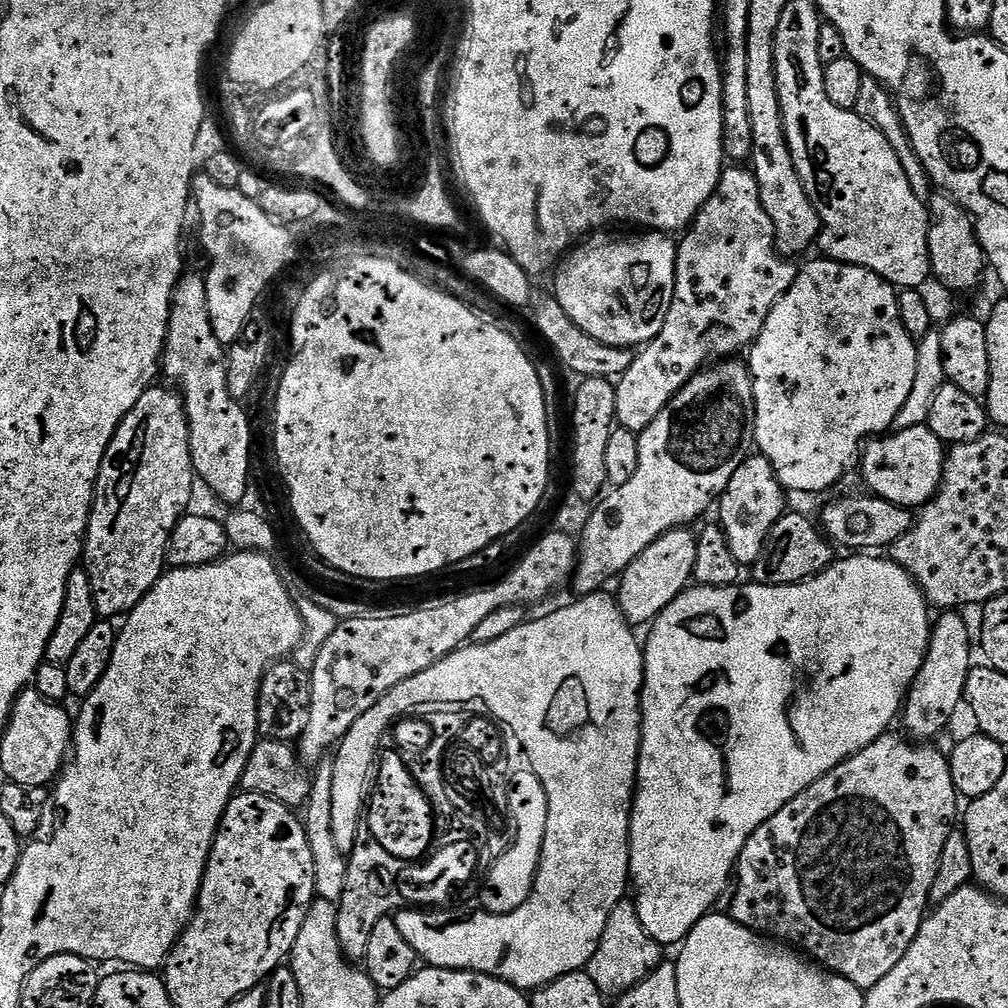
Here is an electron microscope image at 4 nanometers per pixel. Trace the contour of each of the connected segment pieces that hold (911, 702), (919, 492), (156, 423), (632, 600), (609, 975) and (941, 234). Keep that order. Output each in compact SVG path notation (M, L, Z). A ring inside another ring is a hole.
M944 610L937 616L940 617L935 617L922 670L918 670L912 687L908 689L902 709L902 724L904 720L905 728L903 731L916 742L935 741L932 739L939 732L947 730L952 715L965 703L966 678L974 667L972 661L974 636L973 633L972 636L968 633L968 624L960 617L963 615L956 610Z
M925 425L872 438L863 445L859 471L864 471L867 490L873 497L909 510L919 510L936 495L944 477L946 445Z
M149 386L144 391L142 398L138 398L134 410L130 410L130 414L126 414L126 418L118 426L118 430L114 434L114 438L102 458L102 466L96 479L96 494L92 498L92 512L88 515L88 535L84 538L82 567L90 578L96 615L100 618L116 618L112 616L120 615L120 617L123 617L136 608L138 602L142 602L144 595L159 582L160 577L166 571L164 551L170 542L170 534L174 530L176 523L180 521L180 517L189 511L188 503L192 500L192 480L194 484L194 473L192 471L190 442L188 441L188 415L184 412L184 401L179 391L173 390L171 387L168 387L169 389L156 387Z
M682 527L662 534L658 542L650 542L650 546L646 546L646 550L642 550L642 554L638 554L634 562L630 562L626 571L620 573L620 589L615 589L614 595L629 624L651 625L658 614L662 614L662 610L666 610L666 606L670 606L670 602L674 602L674 598L682 595L684 589L693 583L697 533L688 531L692 530Z
M625 898L610 910L610 918L606 918L606 930L602 930L602 938L598 942L598 950L594 950L594 958L590 958L587 966L587 974L598 986L598 990L608 998L619 998L633 988L638 982L642 982L652 973L657 966L662 963L662 946L642 926L642 918L638 918L638 910L631 899Z
M947 194L933 195L928 218L928 249L932 276L952 292L968 292L980 284L980 275L986 272L986 257L980 248L975 227L962 205Z

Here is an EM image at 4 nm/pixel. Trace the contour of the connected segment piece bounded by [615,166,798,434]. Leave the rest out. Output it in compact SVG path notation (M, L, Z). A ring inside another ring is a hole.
M728 166L720 174L716 192L700 208L690 227L679 237L676 249L676 281L670 314L662 330L636 352L630 370L615 381L616 419L621 428L637 434L644 432L658 414L709 362L732 358L739 348L747 349L760 336L770 310L790 290L796 280L797 265L781 257L776 250L776 235L770 214L762 206L756 175L748 166Z

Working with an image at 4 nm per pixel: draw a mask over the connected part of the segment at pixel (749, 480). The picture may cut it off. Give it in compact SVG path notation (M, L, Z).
M750 454L745 458L742 466L734 470L734 478L730 478L726 490L720 495L719 508L718 523L726 534L730 554L734 554L741 566L756 564L768 531L784 517L786 511L786 493L766 457Z

